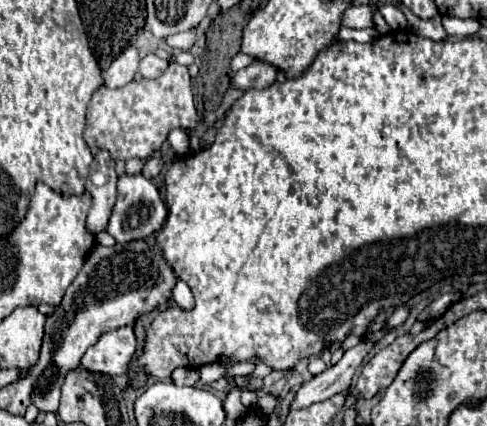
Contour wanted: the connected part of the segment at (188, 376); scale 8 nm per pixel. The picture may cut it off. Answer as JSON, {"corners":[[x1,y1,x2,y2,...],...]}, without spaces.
{"corners":[[178,368,172,372,172,382,178,386,192,386,198,380,198,372,192,368]]}

